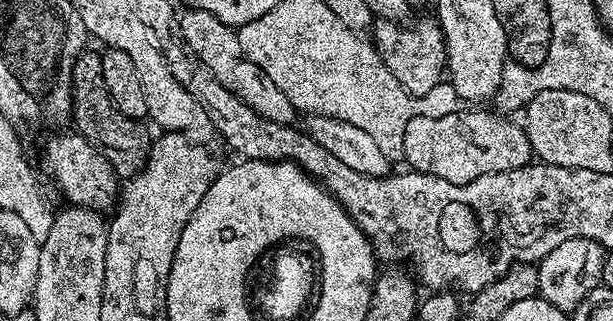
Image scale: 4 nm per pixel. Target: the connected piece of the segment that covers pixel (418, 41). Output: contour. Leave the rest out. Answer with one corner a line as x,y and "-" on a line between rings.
374,19
371,43
387,70
397,79
399,86
403,86
405,93
422,96
427,94
427,90
435,90
435,86
442,83
446,75
445,35
441,33
441,26
436,22
413,24
410,28
401,27
405,26
396,20

